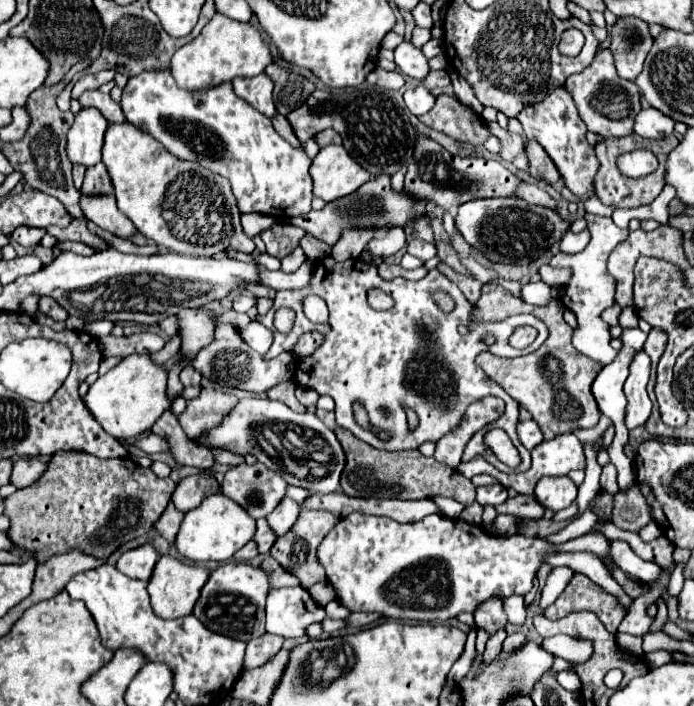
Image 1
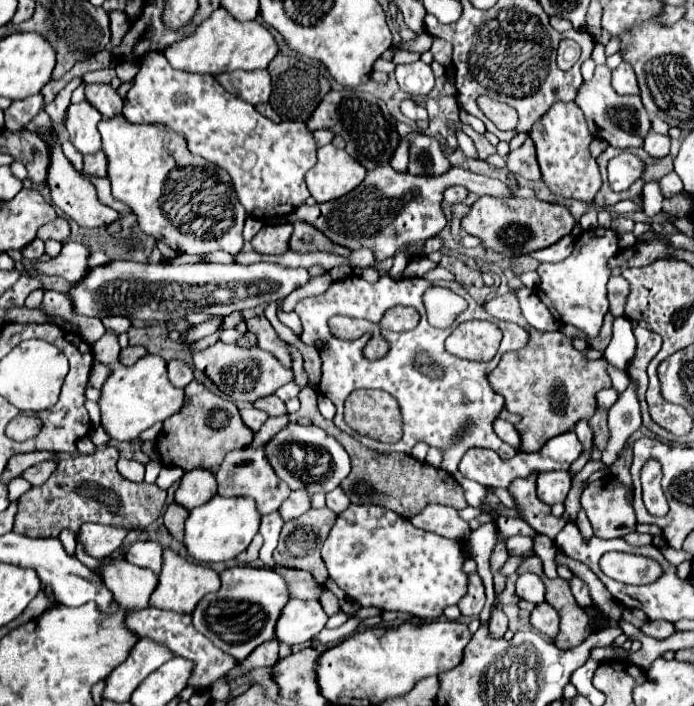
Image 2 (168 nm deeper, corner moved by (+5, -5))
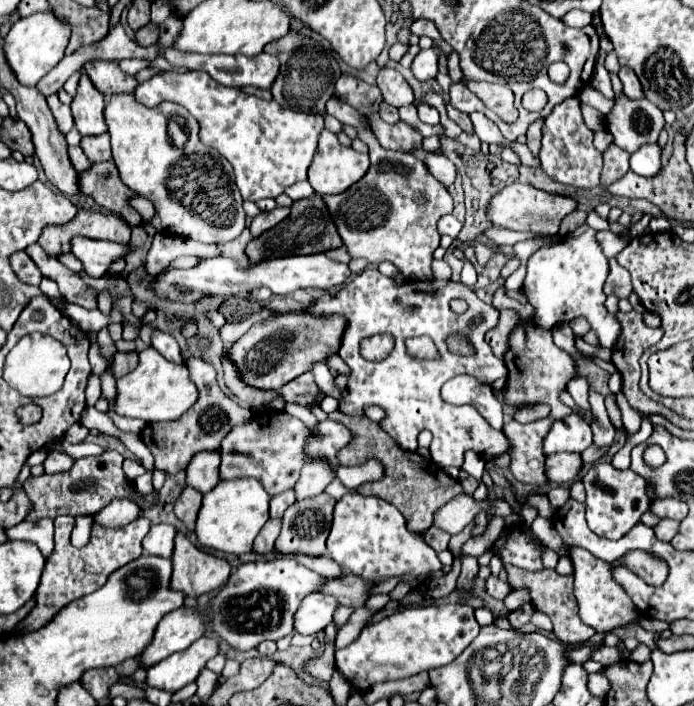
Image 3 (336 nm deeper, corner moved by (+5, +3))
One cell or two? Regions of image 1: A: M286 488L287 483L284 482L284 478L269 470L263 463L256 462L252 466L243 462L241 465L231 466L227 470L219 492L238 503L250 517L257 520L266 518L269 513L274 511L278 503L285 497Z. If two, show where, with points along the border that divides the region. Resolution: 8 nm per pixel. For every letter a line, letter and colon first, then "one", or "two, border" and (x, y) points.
A: one

